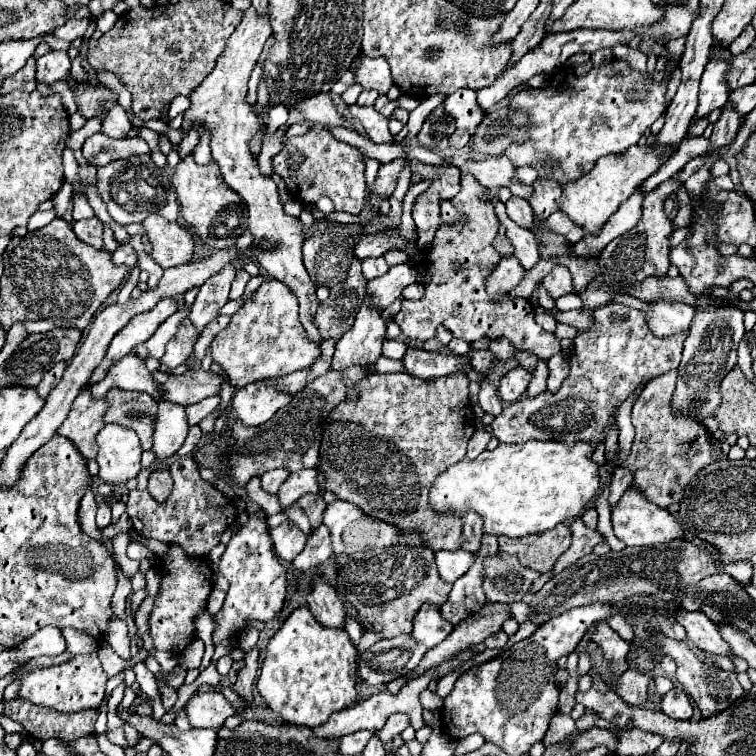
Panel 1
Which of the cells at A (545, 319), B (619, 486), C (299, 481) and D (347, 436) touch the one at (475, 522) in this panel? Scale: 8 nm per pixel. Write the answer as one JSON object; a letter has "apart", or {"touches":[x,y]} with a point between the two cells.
{"A":"apart","B":"apart","C":"apart","D":{"touches":[461,532]}}

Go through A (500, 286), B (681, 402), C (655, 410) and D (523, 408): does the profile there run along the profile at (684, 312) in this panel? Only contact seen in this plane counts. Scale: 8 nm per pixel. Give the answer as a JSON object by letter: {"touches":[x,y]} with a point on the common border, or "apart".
{"A":"apart","B":{"touches":[691,320]},"C":"apart","D":{"touches":[657,334]}}

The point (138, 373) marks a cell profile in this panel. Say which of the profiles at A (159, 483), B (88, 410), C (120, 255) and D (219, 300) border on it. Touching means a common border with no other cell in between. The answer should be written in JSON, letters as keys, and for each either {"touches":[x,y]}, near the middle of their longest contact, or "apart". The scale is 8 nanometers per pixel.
{"A":"apart","B":{"touches":[92,395]},"C":"apart","D":"apart"}

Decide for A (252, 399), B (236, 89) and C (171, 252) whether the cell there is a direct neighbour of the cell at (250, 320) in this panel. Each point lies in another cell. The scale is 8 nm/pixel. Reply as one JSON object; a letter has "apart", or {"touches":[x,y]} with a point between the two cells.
{"A":{"touches":[249,383]},"B":{"touches":[298,309]},"C":"apart"}

